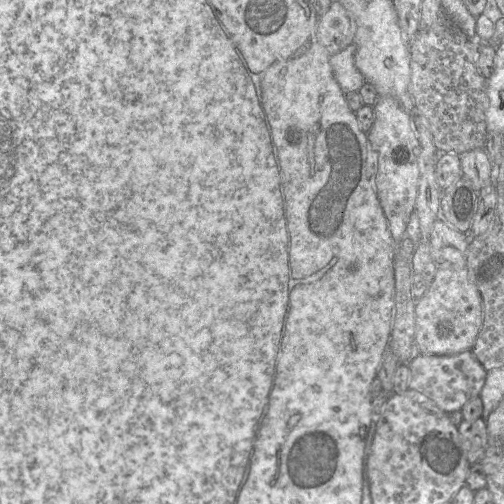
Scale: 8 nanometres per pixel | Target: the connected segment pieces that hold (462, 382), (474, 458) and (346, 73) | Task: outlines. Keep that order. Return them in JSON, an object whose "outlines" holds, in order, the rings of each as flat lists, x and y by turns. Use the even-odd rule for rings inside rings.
{"outlines":[[[472,349,450,355,419,354,407,364,410,369,410,390,423,394,446,413,461,410,468,400,479,396,488,372]],[[482,418,463,420,458,426,458,432,470,465,481,463,489,441,486,421]],[[352,43,330,56,330,66,343,92,358,91,365,78,355,65,356,45]]]}

